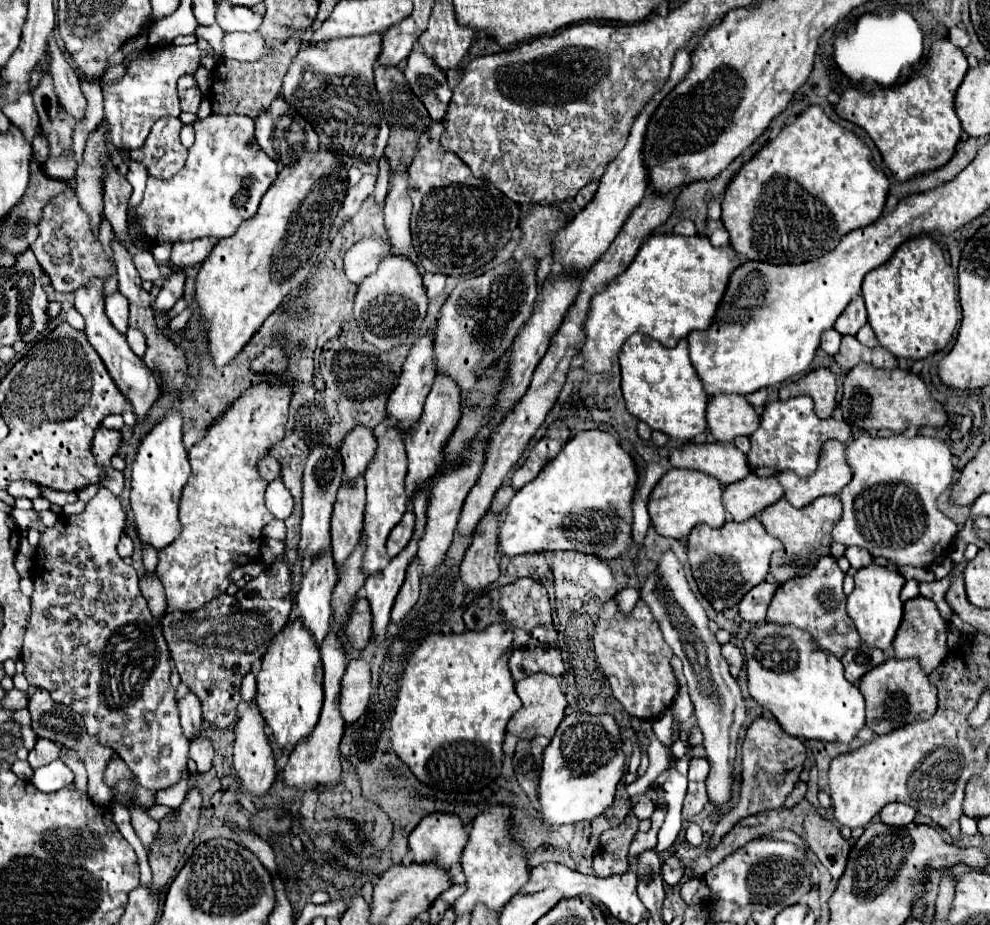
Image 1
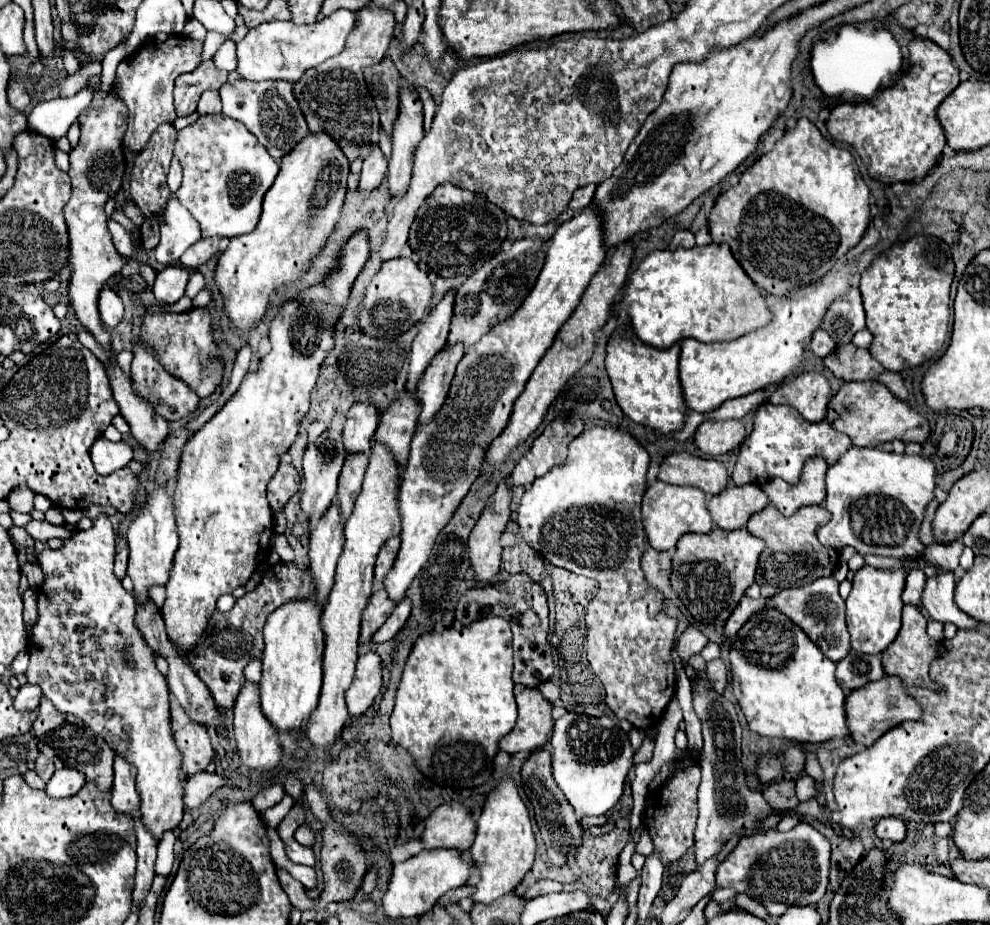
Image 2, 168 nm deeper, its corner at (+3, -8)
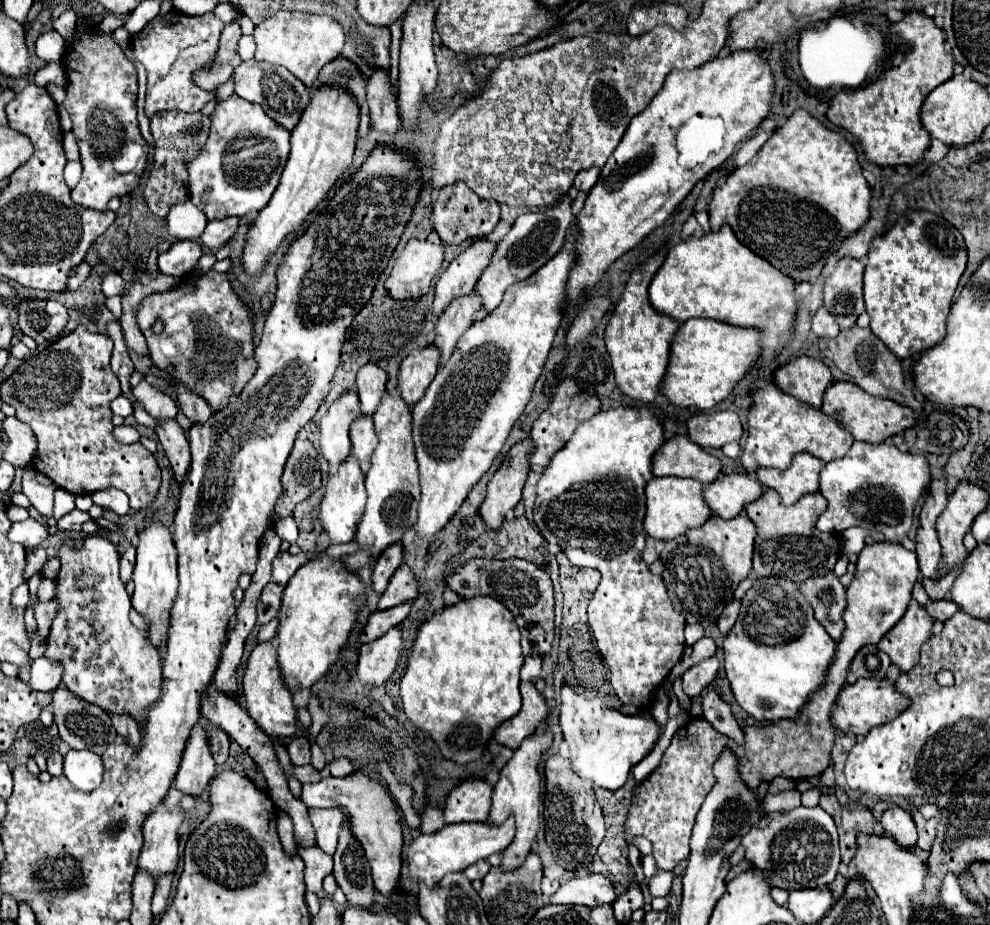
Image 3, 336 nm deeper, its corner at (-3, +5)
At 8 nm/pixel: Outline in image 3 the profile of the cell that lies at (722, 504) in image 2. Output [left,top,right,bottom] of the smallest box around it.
[704,473,764,519]

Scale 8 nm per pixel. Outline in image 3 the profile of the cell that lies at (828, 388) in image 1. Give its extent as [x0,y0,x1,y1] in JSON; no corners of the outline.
[774,357,832,409]

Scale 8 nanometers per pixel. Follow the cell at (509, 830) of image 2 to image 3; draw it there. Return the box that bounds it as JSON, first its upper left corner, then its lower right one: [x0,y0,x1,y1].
[488,731,552,871]

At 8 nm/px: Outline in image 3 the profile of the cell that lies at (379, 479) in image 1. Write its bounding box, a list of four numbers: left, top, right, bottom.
[398,347,438,407]

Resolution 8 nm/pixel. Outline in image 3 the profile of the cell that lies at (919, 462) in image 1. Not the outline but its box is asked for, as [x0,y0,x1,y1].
[816,441,930,543]

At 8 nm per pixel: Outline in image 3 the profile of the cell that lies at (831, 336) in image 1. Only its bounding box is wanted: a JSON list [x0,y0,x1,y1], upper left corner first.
[812,307,840,337]

